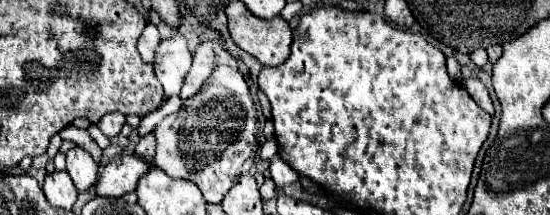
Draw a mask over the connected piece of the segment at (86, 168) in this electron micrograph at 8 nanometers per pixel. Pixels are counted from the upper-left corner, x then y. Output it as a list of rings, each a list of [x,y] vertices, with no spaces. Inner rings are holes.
[[[74,147],[66,153],[66,171],[80,193],[88,191],[98,181],[98,165],[82,147]]]

